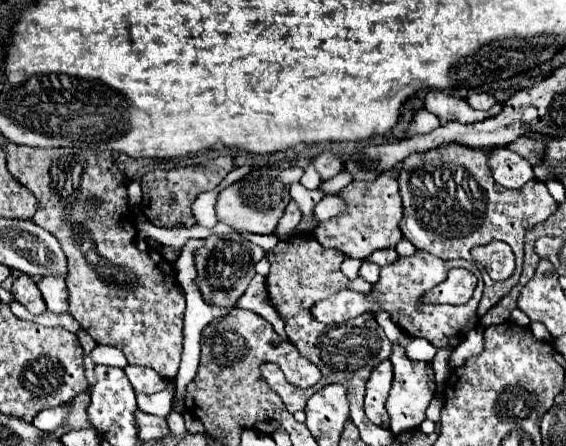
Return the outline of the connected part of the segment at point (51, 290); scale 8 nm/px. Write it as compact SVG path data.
M47 277L41 279L37 283L37 287L41 289L41 295L47 303L47 309L53 313L65 313L67 311L67 285L65 279L55 279L55 277Z

